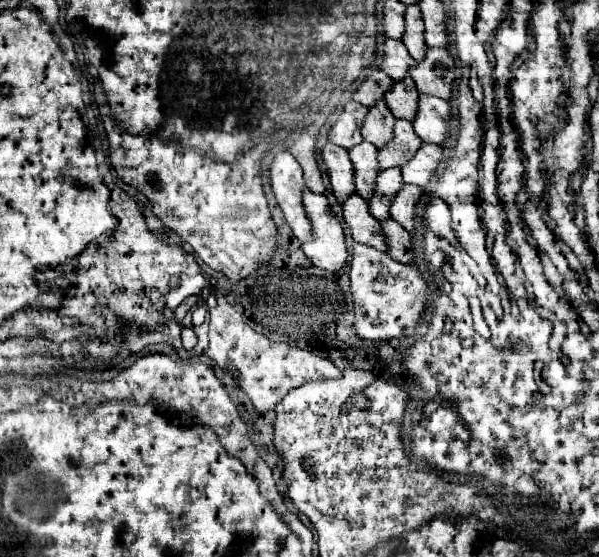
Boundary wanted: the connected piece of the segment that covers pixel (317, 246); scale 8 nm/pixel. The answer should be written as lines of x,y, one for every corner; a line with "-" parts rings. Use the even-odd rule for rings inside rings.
306,190
302,198
304,198
306,214
316,232
316,238
312,242
302,244
302,250
314,266
330,272
338,272
342,266
346,266
348,260
342,224
332,214
326,196
312,194
310,190

